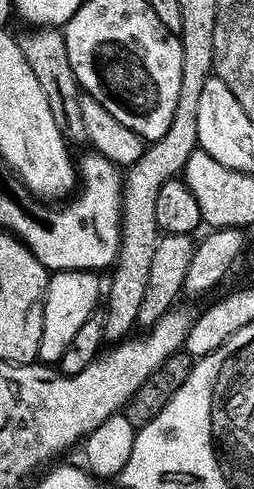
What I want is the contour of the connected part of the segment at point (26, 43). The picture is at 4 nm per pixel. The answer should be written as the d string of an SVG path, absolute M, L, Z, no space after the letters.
M32 27L29 33L19 34L22 55L26 55L26 63L30 63L30 71L38 78L46 99L50 102L50 111L54 111L54 123L58 123L60 132L69 142L85 140L82 125L82 90L76 82L74 71L70 67L70 59L66 55L66 43L63 32L56 27Z

